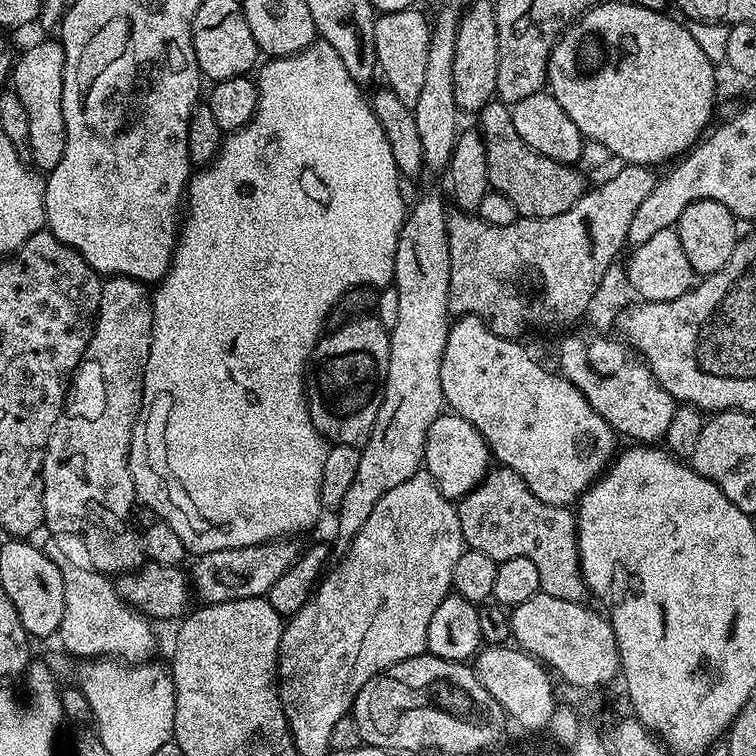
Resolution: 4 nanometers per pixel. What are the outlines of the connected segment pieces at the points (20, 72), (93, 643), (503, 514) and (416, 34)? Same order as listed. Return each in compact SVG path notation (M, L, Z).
M59 39L44 40L18 56L10 73L10 84L30 117L31 163L41 173L52 172L62 162L66 150L66 122L62 114L64 48Z
M48 543L43 545L44 552L62 574L64 617L60 623L58 640L64 643L65 650L72 656L80 656L76 658L107 658L129 666L151 661L152 651L156 648L156 636L152 633L153 625L149 617L128 604L105 573L74 566L59 543Z
M496 466L484 477L477 488L460 497L456 504L458 522L462 526L464 543L471 551L486 554L497 562L510 558L530 558L538 570L540 591L550 594L550 598L562 598L566 602L585 603L590 593L584 575L580 573L580 555L576 553L576 517L567 507L559 508L553 504L534 498L534 494L522 482L514 470Z
M413 6L397 12L385 12L377 15L374 26L374 46L379 75L384 76L383 83L394 94L398 94L398 102L402 106L416 107L422 91L422 82L426 75L426 58L432 41L430 20Z

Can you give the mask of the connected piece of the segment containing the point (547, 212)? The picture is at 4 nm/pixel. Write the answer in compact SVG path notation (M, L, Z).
M503 102L488 104L478 113L478 131L486 146L486 170L491 191L500 192L510 202L520 218L554 218L578 202L586 191L584 176L579 167L570 164L559 164L554 158L539 156L514 130L509 105Z

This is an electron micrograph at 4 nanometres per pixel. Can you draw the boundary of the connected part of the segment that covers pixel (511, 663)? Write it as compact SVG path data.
M484 646L475 657L474 671L494 702L502 703L523 729L543 733L551 725L558 711L556 692L552 689L549 669L539 660L516 646Z

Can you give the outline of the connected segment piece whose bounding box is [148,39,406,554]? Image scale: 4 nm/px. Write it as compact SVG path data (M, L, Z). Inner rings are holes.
M317 39L303 52L293 56L277 56L264 63L261 63L258 68L260 76L257 75L255 77L256 89L258 90L256 117L245 128L239 128L236 132L227 133L223 137L220 152L216 159L204 168L199 169L189 179L186 193L186 215L183 217L182 227L178 232L176 253L172 255L172 265L169 266L164 279L155 285L154 295L152 296L152 302L160 302L160 348L155 348L152 344L150 346L150 354L148 355L160 356L160 428L168 428L168 452L176 452L176 460L184 460L184 468L168 468L168 476L184 476L184 492L192 492L192 494L184 496L184 500L188 500L188 508L192 508L192 516L182 516L174 524L174 534L178 534L178 538L182 538L185 549L192 554L203 554L205 552L213 552L214 550L237 548L238 546L254 546L255 544L265 544L267 540L288 538L296 534L292 532L306 531L322 515L320 506L322 466L326 463L329 445L314 426L314 422L308 413L306 361L311 357L312 352L316 348L316 341L322 335L324 319L330 314L334 302L338 302L338 298L342 298L342 294L346 294L346 290L357 288L363 284L369 284L372 288L383 290L393 283L394 254L398 250L398 234L401 226L404 225L404 217L406 215L406 203L404 204L404 196L400 193L402 177L398 169L396 169L394 154L390 154L390 142L386 142L386 134L382 134L382 126L375 114L372 113L371 103L365 97L364 100L360 97L360 92L362 92L361 85L356 84L354 78L350 78L350 74L346 74L346 66L342 66L342 58L338 58L334 46L330 46L325 40Z

